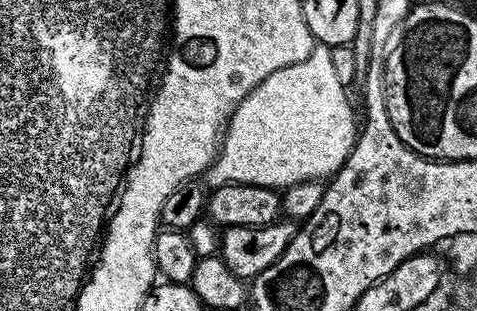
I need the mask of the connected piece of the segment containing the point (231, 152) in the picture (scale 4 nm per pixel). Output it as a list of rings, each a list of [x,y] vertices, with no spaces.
[[[316,45],[312,54],[305,60],[301,60],[301,64],[291,64],[273,72],[273,76],[265,76],[265,80],[261,80],[261,84],[257,84],[257,88],[253,88],[253,92],[249,92],[249,96],[245,96],[245,100],[241,100],[239,107],[232,112],[231,121],[227,123],[221,135],[218,155],[210,168],[205,171],[205,179],[207,178],[208,182],[206,185],[214,188],[236,182],[237,184],[286,188],[298,182],[330,179],[345,164],[345,160],[351,154],[351,149],[355,146],[357,137],[357,114],[355,122],[355,114],[351,111],[351,102],[347,99],[347,94],[349,94],[348,87],[343,86],[341,80],[337,80],[337,72],[333,69],[333,56],[330,49],[325,46]]]

